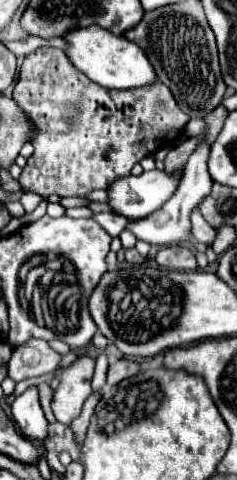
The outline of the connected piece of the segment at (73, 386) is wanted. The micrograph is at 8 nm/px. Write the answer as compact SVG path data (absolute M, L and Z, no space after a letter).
M78 357L72 365L56 371L60 387L54 393L52 411L60 423L70 423L80 415L84 401L92 395L92 375L96 361L92 357Z

